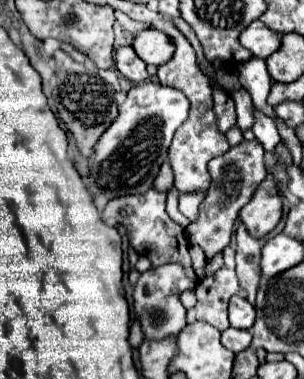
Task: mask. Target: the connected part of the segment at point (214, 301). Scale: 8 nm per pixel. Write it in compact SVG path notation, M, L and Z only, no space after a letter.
M234 249L224 251L224 265L212 279L202 279L196 287L198 307L188 311L188 323L206 321L218 331L228 329L228 301L238 291L238 279L234 271Z

